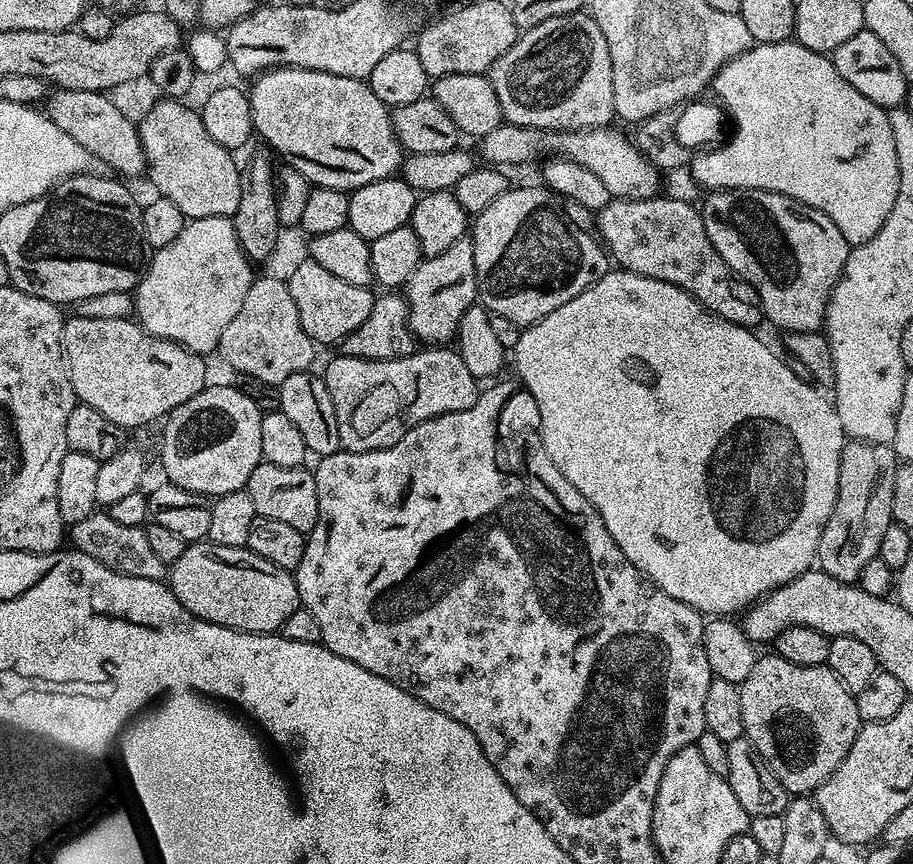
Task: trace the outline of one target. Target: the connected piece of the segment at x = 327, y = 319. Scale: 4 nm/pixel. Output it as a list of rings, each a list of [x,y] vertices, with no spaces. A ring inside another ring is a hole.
[[[310,258],[304,261],[286,276],[286,283],[290,290],[290,298],[294,298],[294,306],[298,306],[298,322],[302,322],[302,330],[306,330],[308,337],[317,345],[339,345],[345,340],[366,318],[370,318],[373,293],[368,288],[354,286],[336,275],[330,274],[323,266],[318,266]]]

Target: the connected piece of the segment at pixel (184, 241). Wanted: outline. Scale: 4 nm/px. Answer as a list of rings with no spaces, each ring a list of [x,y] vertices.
[[[226,216],[188,220],[170,246],[155,249],[134,289],[134,316],[151,336],[173,340],[207,357],[220,346],[222,330],[238,315],[254,279],[253,261],[244,255],[235,223]]]

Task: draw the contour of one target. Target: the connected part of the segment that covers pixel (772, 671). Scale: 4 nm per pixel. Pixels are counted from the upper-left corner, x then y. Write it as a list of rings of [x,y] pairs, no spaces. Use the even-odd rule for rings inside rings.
[[[775,654],[761,655],[754,670],[738,685],[742,698],[744,736],[758,750],[770,770],[789,794],[812,794],[846,758],[854,738],[862,727],[856,696],[823,664],[798,666]]]

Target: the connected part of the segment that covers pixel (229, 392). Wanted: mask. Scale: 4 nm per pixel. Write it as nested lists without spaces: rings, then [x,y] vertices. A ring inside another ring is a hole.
[[[205,386],[190,402],[173,408],[164,424],[164,437],[160,440],[160,464],[171,483],[191,492],[215,498],[231,492],[241,491],[247,485],[250,474],[262,462],[262,422],[261,410],[256,403],[245,396],[239,387],[212,388]]]

